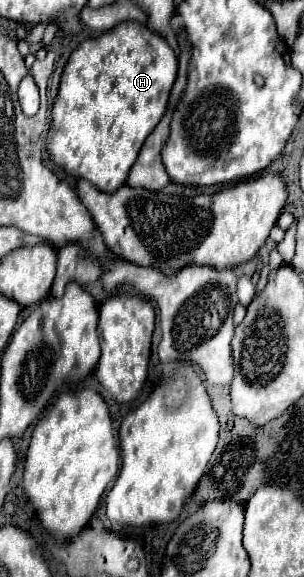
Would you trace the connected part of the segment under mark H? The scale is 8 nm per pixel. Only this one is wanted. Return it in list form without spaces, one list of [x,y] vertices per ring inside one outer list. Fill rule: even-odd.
[[[139,22],[119,24],[107,34],[79,44],[63,70],[59,94],[51,112],[51,128],[47,134],[49,158],[73,178],[93,182],[101,192],[111,194],[123,186],[145,138],[165,114],[167,98],[177,78],[177,68],[175,50],[167,44],[167,40],[153,34]]]

